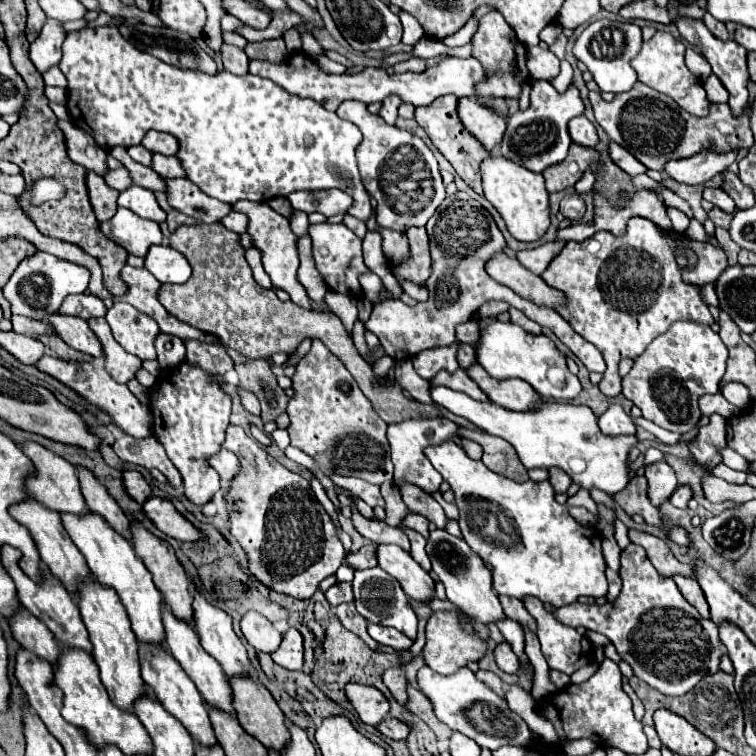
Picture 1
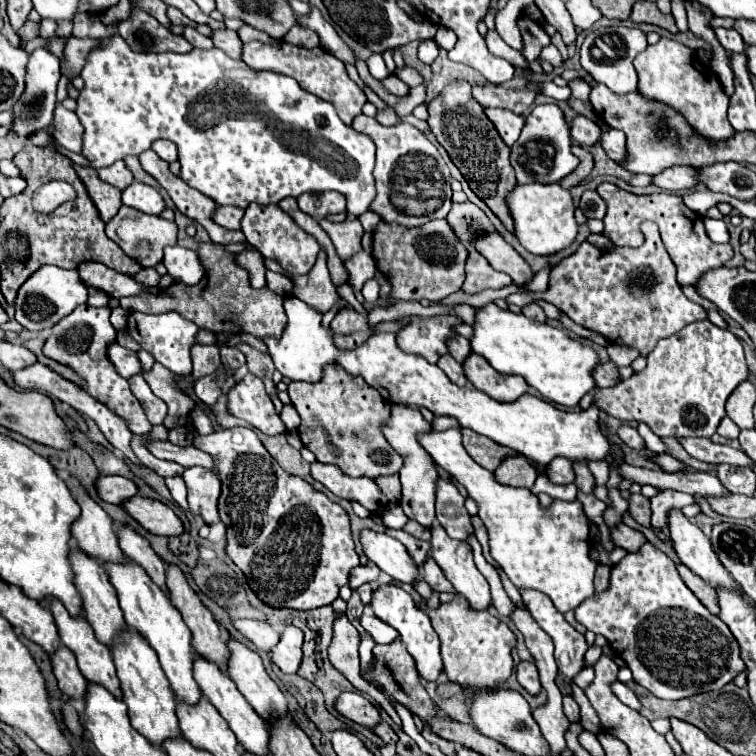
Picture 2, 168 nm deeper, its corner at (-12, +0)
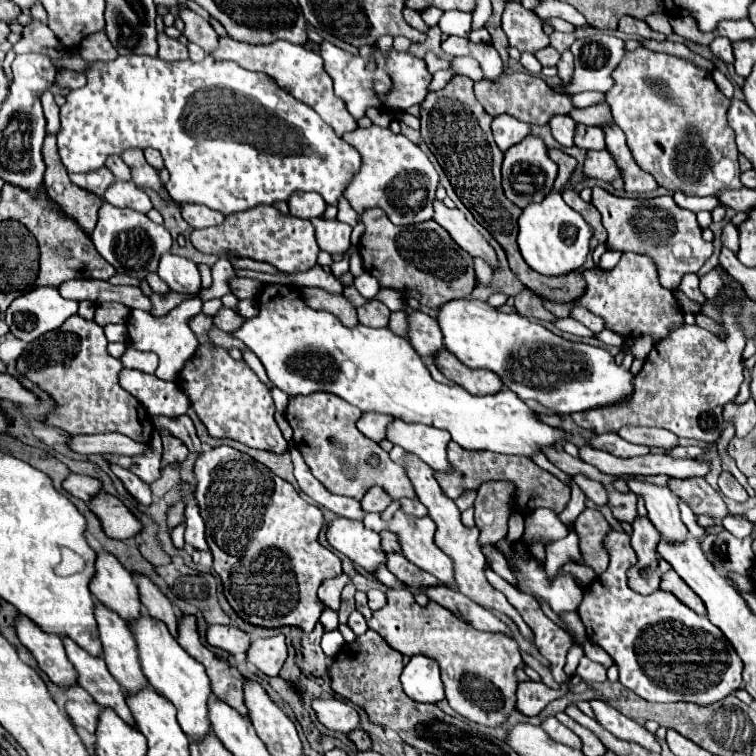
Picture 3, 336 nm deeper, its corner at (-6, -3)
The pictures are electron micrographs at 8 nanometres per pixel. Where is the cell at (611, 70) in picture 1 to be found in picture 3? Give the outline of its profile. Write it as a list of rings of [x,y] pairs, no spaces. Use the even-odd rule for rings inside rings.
[[[590,35],[586,39],[576,39],[570,49],[576,71],[566,93],[606,93],[614,85],[610,73],[624,55],[624,41],[614,35]]]

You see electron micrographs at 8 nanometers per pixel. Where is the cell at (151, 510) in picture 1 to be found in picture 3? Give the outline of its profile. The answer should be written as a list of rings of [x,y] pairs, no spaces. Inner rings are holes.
[[[104,491],[96,493],[96,499],[90,499],[88,507],[100,519],[102,529],[110,539],[130,539],[142,527],[140,521],[122,505],[122,501]]]

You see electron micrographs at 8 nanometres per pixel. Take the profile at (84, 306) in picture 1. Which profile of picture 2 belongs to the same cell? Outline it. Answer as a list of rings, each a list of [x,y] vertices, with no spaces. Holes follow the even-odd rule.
[[[80,304],[72,314],[62,318],[52,328],[52,334],[44,344],[44,354],[62,364],[72,366],[80,376],[86,378],[86,384],[88,384],[86,390],[90,396],[94,396],[96,400],[106,404],[112,412],[126,418],[130,424],[130,430],[134,434],[146,434],[146,432],[150,432],[152,424],[148,422],[138,398],[130,392],[128,380],[124,380],[114,370],[112,362],[108,362],[108,358],[106,358],[106,346],[116,338],[116,330],[110,324],[110,312],[112,312],[110,306],[94,308],[90,304]]]

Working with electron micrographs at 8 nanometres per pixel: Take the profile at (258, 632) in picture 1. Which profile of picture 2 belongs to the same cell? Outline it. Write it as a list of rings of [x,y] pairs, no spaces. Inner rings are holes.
[[[234,620],[234,626],[258,648],[264,652],[270,652],[276,642],[280,642],[280,634],[264,620]]]

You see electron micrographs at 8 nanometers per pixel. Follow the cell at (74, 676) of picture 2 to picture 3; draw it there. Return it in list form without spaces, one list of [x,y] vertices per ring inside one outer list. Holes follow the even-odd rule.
[[[80,685],[68,687],[66,697],[68,697],[66,713],[72,719],[72,723],[76,727],[84,727],[88,733],[96,733],[96,725],[98,725],[102,707]]]

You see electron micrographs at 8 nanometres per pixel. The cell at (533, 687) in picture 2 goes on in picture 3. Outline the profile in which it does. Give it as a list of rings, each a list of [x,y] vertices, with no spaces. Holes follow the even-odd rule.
[[[526,681],[518,685],[518,703],[516,709],[526,715],[526,717],[534,717],[538,715],[550,701],[558,699],[569,692],[567,684],[563,683],[560,689],[554,690],[546,687],[544,683],[534,683],[534,681]]]

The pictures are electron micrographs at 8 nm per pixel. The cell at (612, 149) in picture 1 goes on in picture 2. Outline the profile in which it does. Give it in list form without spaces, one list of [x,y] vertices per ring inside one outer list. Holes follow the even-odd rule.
[[[620,130],[604,132],[600,142],[602,142],[602,148],[606,150],[606,154],[608,154],[614,162],[618,162],[618,164],[628,162],[628,148],[626,148],[624,132],[620,132]]]

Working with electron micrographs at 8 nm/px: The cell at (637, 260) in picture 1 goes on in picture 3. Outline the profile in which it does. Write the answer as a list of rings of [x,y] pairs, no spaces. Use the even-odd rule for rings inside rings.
[[[622,253],[620,263],[612,271],[586,269],[584,279],[588,287],[582,299],[570,305],[566,303],[560,305],[560,303],[552,303],[544,299],[546,309],[550,309],[556,317],[570,317],[570,309],[574,305],[584,305],[588,311],[600,315],[606,321],[606,329],[612,329],[614,333],[626,339],[652,335],[656,341],[662,341],[670,335],[672,329],[678,329],[684,323],[678,301],[674,299],[670,289],[664,289],[658,283],[658,273],[654,269],[654,263],[646,255]]]

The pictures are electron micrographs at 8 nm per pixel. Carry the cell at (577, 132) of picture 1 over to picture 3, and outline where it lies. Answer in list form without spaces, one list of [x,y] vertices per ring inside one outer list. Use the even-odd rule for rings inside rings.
[[[554,115],[548,121],[548,125],[550,125],[550,131],[552,131],[552,137],[560,145],[564,145],[564,147],[574,145],[572,139],[574,139],[574,127],[576,127],[576,123],[568,115]]]

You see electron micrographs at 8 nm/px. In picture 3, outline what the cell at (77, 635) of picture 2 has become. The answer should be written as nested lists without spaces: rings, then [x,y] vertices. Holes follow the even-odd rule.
[[[62,639],[68,659],[78,671],[78,685],[82,685],[98,705],[110,707],[116,711],[116,715],[128,723],[130,727],[134,725],[134,717],[130,713],[130,707],[126,705],[124,689],[118,685],[118,681],[108,673],[108,667],[104,659],[96,659],[84,649],[80,649],[72,639]]]

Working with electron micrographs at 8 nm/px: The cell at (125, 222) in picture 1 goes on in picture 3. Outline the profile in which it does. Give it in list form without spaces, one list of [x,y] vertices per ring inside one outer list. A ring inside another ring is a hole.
[[[106,201],[98,209],[98,223],[96,223],[96,229],[92,231],[92,241],[98,253],[118,273],[134,279],[144,279],[148,273],[154,273],[158,269],[160,257],[172,247],[172,235],[164,225],[152,223],[146,215],[134,209],[120,209]]]

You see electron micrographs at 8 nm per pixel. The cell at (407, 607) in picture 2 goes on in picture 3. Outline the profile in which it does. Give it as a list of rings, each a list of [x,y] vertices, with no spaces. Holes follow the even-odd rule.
[[[416,655],[402,671],[404,693],[418,703],[438,703],[444,699],[444,685],[440,681],[438,663],[424,655]]]

